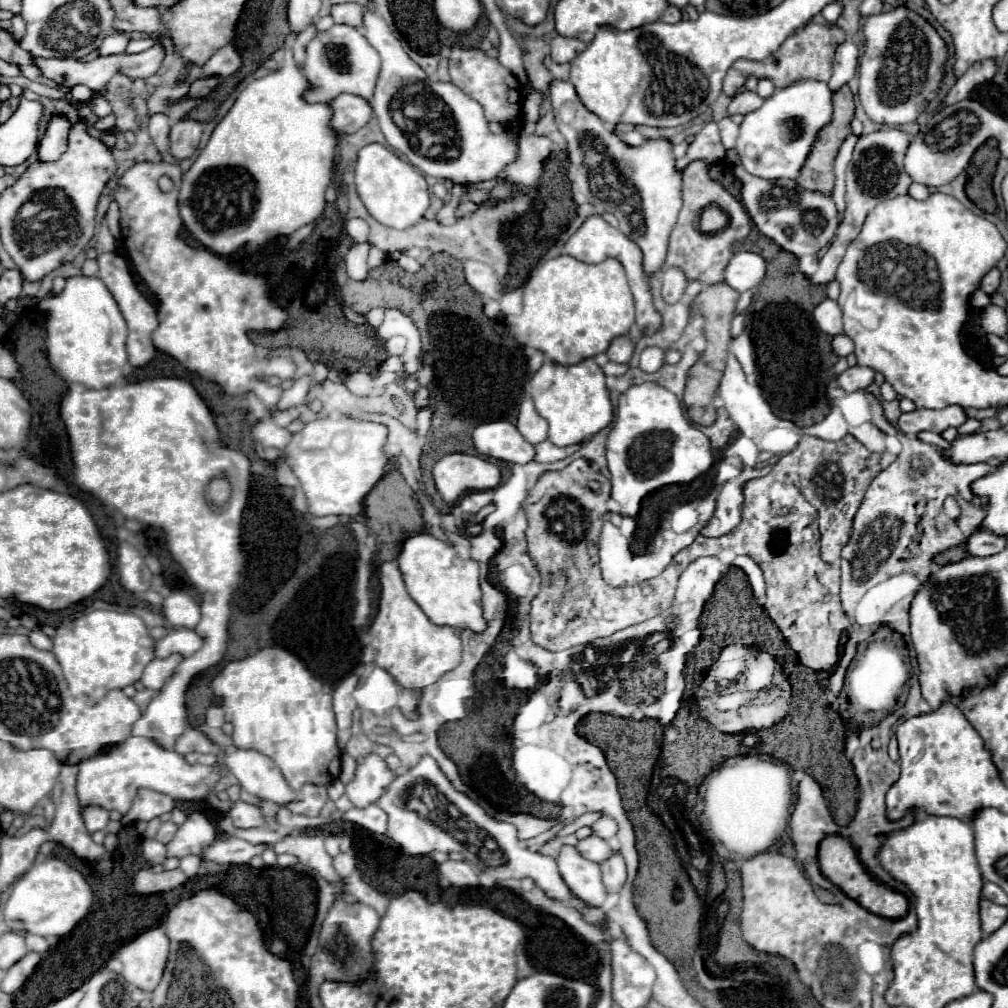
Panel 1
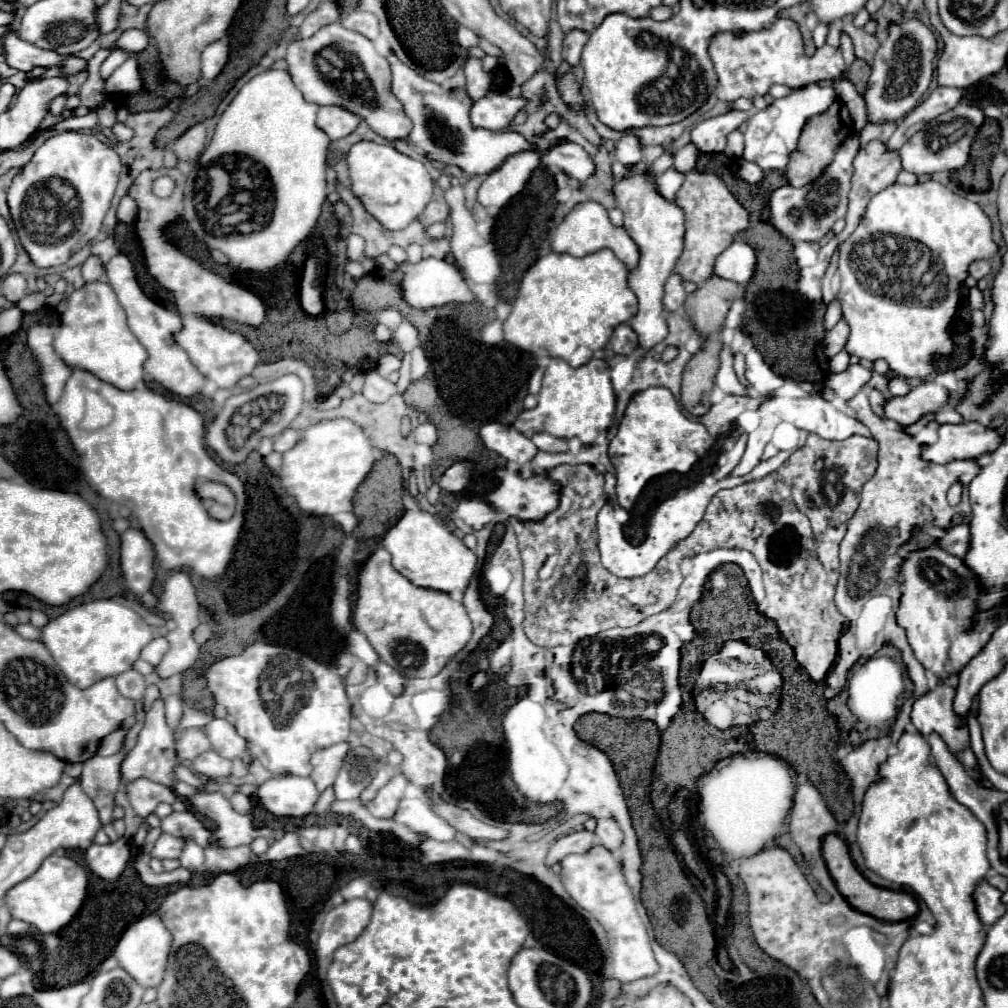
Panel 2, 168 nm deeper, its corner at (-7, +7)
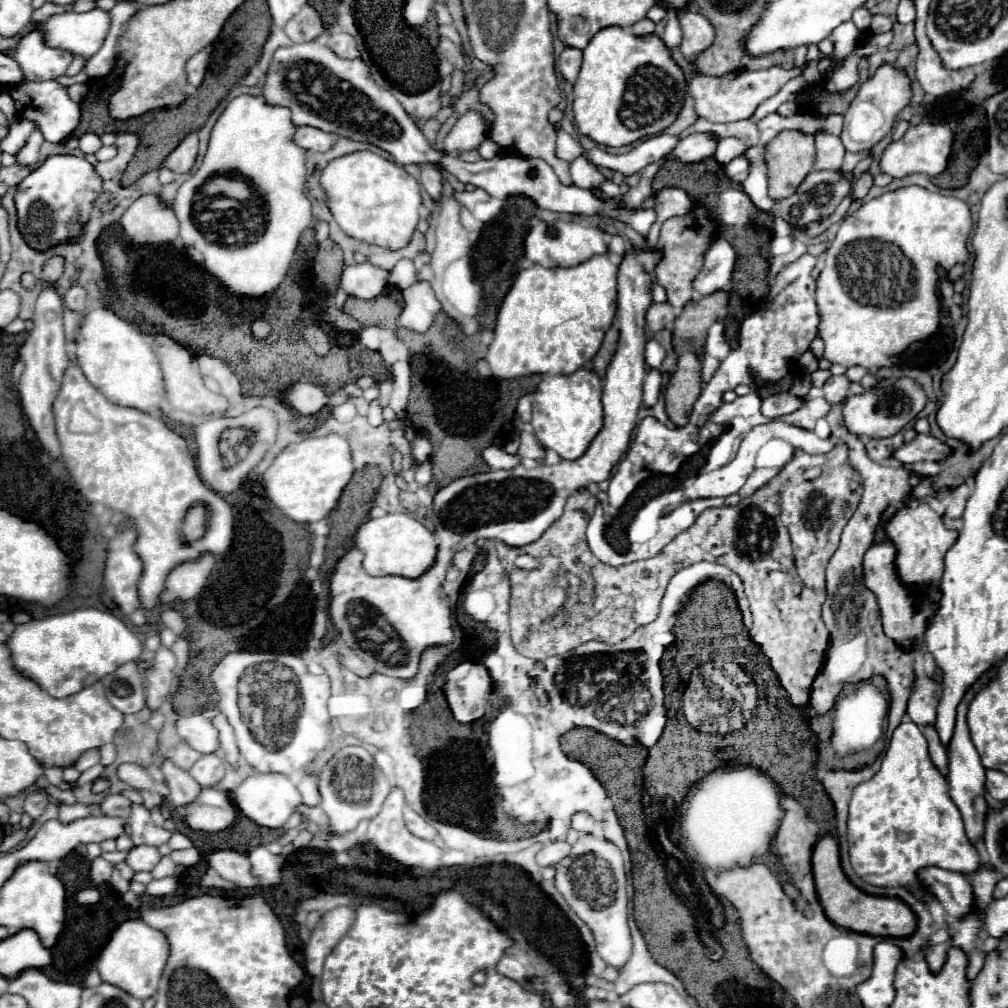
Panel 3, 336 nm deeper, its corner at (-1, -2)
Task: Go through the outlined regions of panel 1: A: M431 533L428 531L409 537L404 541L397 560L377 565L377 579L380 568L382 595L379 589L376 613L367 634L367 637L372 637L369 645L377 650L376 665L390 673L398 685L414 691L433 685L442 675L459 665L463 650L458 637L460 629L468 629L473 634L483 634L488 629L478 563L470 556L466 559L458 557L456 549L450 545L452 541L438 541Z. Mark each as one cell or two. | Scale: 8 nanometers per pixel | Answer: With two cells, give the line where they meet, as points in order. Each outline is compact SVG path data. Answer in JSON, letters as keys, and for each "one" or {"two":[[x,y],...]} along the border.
{"A":{"two":[[397,560],[405,589],[419,608],[436,624],[452,626],[459,630]]}}

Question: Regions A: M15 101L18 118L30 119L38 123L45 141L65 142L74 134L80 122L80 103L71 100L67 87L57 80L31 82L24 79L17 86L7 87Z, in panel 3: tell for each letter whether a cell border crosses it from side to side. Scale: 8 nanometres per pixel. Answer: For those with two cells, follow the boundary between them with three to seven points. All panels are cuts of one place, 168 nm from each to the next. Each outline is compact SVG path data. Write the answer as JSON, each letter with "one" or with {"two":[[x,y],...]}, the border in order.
{"A":"one"}

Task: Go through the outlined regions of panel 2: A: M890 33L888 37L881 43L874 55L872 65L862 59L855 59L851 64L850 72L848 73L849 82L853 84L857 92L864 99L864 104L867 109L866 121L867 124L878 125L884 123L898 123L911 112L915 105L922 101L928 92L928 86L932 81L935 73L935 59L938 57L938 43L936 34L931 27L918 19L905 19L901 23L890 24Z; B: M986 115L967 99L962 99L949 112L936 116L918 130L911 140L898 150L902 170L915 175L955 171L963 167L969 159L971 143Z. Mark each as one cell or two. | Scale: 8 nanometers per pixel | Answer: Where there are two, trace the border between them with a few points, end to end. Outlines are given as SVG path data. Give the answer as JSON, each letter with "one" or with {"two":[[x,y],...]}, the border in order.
{"A":{"two":[[870,65],[866,81],[862,97]]},"B":"one"}

